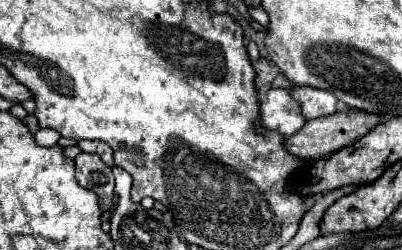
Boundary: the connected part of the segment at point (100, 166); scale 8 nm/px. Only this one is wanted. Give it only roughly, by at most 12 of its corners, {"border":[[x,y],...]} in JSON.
{"border":[[94,153],[76,157],[76,179],[112,209],[114,175]]}

